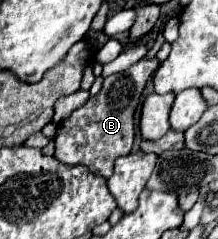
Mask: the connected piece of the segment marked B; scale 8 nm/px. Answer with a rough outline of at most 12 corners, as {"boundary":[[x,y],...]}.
{"boundary":[[159,68],[103,80],[57,128],[55,158],[109,178],[133,148],[133,116]]}

